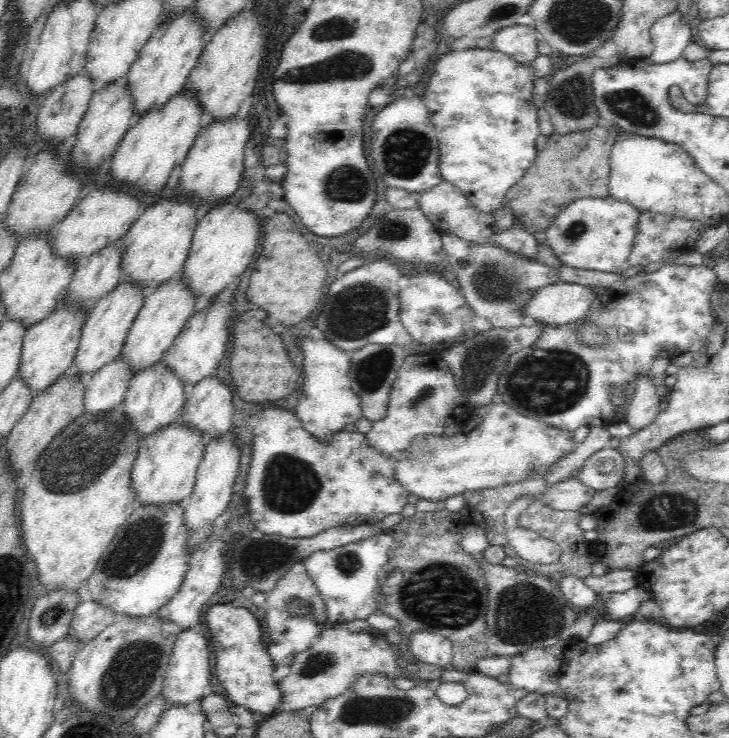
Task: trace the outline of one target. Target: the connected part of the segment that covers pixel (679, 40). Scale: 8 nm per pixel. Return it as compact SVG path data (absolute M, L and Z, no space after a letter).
M676 10L656 22L651 28L653 51L648 57L652 64L664 65L678 60L684 49L692 43L690 26L686 25Z

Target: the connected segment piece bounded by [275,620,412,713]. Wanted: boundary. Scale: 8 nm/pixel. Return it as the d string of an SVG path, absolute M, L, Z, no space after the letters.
M354 620L341 625L328 625L327 623L326 630L322 630L322 634L317 637L313 646L295 656L290 666L290 674L278 682L280 701L278 701L275 711L279 713L309 711L320 705L322 701L334 698L334 696L342 694L344 690L348 690L350 686L354 686L356 677L362 676L362 674L384 674L390 678L395 676L412 677L410 669L403 664L398 654L394 654L396 651L390 649L388 645L381 631L368 625L365 620Z

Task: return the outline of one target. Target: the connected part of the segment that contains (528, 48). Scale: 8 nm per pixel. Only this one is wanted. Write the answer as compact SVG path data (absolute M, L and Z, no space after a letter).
M514 24L498 29L490 39L494 50L510 56L522 66L530 66L539 56L537 38L540 37L531 25Z

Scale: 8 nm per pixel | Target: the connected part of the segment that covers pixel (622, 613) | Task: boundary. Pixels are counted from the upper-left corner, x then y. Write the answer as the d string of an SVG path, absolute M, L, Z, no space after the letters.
M638 586L621 593L610 593L604 597L603 607L612 620L627 620L639 614L640 606L648 599L648 593Z

